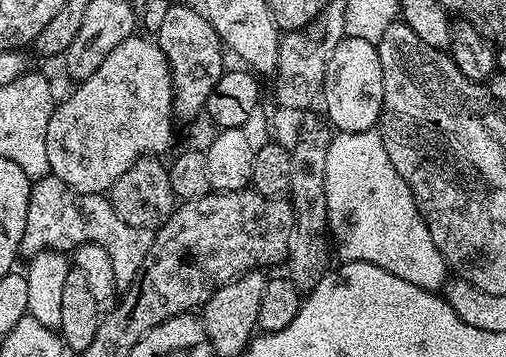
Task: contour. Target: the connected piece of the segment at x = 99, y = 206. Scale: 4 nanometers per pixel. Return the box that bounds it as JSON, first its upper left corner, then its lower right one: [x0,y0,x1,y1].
[19,174,153,294]

